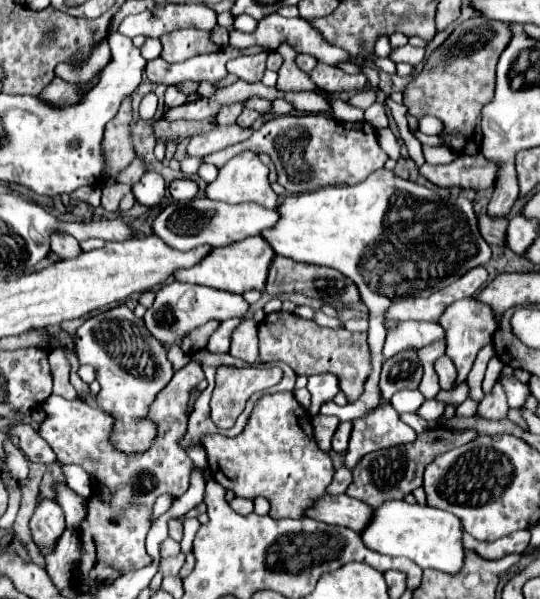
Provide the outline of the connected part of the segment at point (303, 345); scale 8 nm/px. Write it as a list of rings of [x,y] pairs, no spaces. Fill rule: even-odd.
[[[276,311],[268,313],[258,327],[258,345],[260,345],[260,361],[284,361],[288,363],[296,375],[314,375],[314,373],[334,373],[340,379],[340,389],[346,393],[350,401],[356,401],[364,383],[370,375],[370,349],[366,341],[366,333],[352,333],[344,327],[328,329],[316,325],[312,319],[302,319],[294,313]]]

